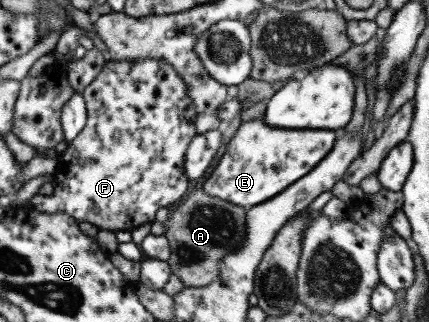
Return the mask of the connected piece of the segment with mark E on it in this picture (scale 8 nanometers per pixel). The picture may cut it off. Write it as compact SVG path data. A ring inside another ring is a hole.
M262 119L241 122L228 148L221 153L207 174L203 190L213 198L251 208L273 199L299 178L310 174L331 152L339 132L332 130L293 130L269 126Z

